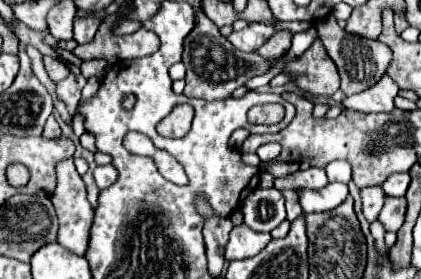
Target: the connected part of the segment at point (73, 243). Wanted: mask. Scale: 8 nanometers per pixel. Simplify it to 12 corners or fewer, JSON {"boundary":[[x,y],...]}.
{"boundary":[[73,158],[55,168],[57,242],[85,254],[93,208]]}

